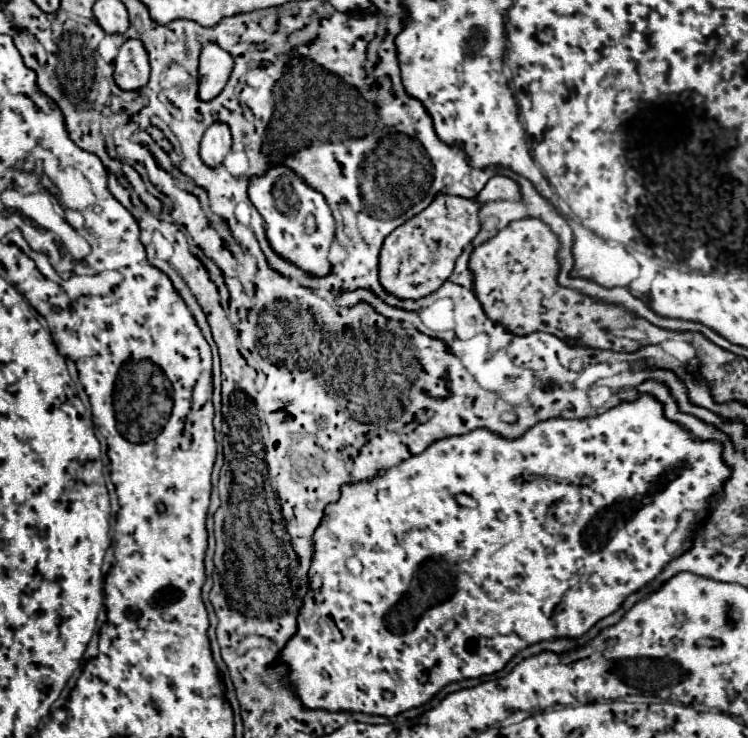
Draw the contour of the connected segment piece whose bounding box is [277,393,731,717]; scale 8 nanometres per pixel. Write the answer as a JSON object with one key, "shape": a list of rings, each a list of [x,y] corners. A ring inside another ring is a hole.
{"shape":[[[641,393],[635,401],[621,401],[597,417],[557,417],[541,421],[517,439],[497,437],[497,433],[489,429],[475,429],[465,435],[435,441],[423,453],[401,461],[393,469],[387,469],[369,481],[343,485],[341,497],[325,507],[325,515],[313,533],[315,553],[309,569],[309,593],[305,595],[297,617],[297,633],[285,643],[277,657],[279,665],[287,665],[285,685],[295,691],[303,707],[395,717],[407,709],[429,703],[445,685],[453,681],[477,679],[501,671],[511,661],[511,657],[523,651],[527,645],[561,637],[583,637],[597,621],[615,613],[623,599],[645,587],[657,577],[657,573],[661,573],[661,569],[673,559],[665,553],[663,545],[665,539],[675,531],[681,513],[713,509],[715,503],[723,497],[723,489],[729,477],[731,465],[723,461],[723,445],[719,441],[693,439],[685,427],[665,417],[663,403],[657,401],[657,397],[651,393]],[[349,557],[357,557],[361,561],[363,571],[359,575],[353,575],[347,569]],[[433,557],[441,557],[435,567]]]}

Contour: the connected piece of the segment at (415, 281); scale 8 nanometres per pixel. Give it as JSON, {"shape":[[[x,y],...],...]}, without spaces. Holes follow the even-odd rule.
{"shape":[[[493,175],[477,197],[453,197],[439,194],[433,202],[413,219],[397,227],[383,243],[379,257],[379,281],[399,299],[421,299],[439,289],[453,273],[455,261],[461,251],[479,233],[479,209],[491,201],[521,201],[521,187],[515,179],[505,175]],[[409,275],[409,277],[407,277]]]}

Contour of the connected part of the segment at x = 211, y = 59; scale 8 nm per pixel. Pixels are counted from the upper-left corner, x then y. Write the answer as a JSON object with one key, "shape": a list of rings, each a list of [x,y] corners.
{"shape":[[[207,43],[199,57],[199,99],[209,101],[221,93],[233,71],[233,57],[217,43]]]}

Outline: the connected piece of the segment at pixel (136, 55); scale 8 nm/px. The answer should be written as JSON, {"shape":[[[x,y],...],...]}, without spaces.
{"shape":[[[127,39],[121,45],[115,59],[113,77],[125,91],[139,89],[149,81],[149,55],[145,53],[145,45],[141,45],[139,39]]]}

